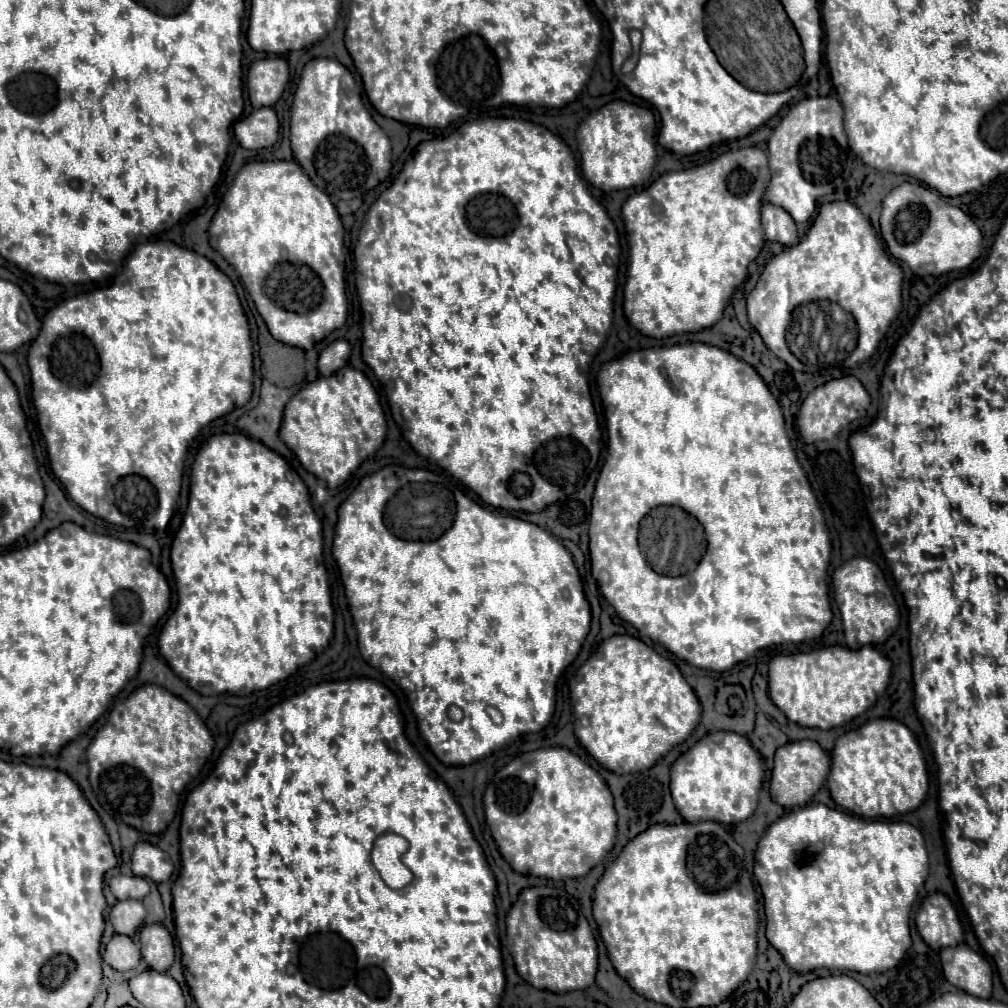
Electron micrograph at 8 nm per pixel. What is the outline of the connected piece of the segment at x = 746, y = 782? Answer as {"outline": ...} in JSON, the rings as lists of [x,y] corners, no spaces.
{"outline":[[[713,732],[699,740],[687,754],[671,766],[671,796],[685,822],[713,820],[737,824],[747,820],[757,808],[763,784],[763,766],[757,750],[747,738],[733,732]]]}

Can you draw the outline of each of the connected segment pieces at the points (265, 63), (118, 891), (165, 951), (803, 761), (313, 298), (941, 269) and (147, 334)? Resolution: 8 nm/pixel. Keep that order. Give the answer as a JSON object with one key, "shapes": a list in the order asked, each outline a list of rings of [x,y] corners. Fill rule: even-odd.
{"shapes":[[[[273,56],[255,60],[247,74],[247,88],[249,88],[249,100],[253,108],[273,106],[289,80],[289,66],[285,58]]],[[[117,874],[109,880],[109,888],[111,894],[117,900],[127,900],[127,898],[135,898],[135,900],[143,900],[149,894],[149,884],[145,878],[139,876],[125,876],[125,874]]],[[[161,924],[143,926],[139,932],[139,942],[141,942],[141,954],[149,964],[149,968],[157,972],[167,972],[175,958],[173,938],[167,932],[167,928]]],[[[799,740],[799,742],[787,742],[775,752],[775,766],[773,766],[773,778],[771,778],[771,796],[777,804],[783,808],[795,808],[805,806],[817,790],[823,786],[827,774],[829,774],[829,754],[813,740]]],[[[295,160],[245,164],[233,180],[233,198],[229,186],[211,220],[209,244],[227,260],[229,266],[241,272],[241,280],[251,300],[255,298],[255,308],[275,340],[309,350],[335,328],[346,325],[348,301],[344,264],[341,262],[343,224],[329,196],[311,184],[309,176],[299,168],[299,164],[295,164]]],[[[903,182],[893,188],[881,210],[881,236],[889,252],[905,262],[917,276],[941,276],[951,270],[963,270],[971,266],[979,252],[983,236],[974,220],[961,208],[951,206],[935,190]]],[[[173,242],[137,244],[131,256],[127,258],[121,274],[111,282],[111,286],[76,295],[50,309],[43,318],[41,334],[35,338],[35,342],[29,348],[29,368],[31,368],[31,384],[33,384],[31,396],[37,408],[37,422],[47,444],[51,470],[65,486],[67,494],[83,510],[87,510],[97,518],[107,520],[109,524],[135,528],[146,533],[156,530],[172,534],[167,528],[171,518],[177,513],[176,511],[180,511],[183,515],[189,501],[189,474],[185,471],[183,475],[185,452],[187,448],[188,451],[194,451],[189,444],[194,444],[196,439],[203,441],[201,443],[203,444],[205,442],[203,428],[215,418],[229,414],[233,408],[245,406],[251,400],[251,390],[253,390],[253,352],[251,352],[249,324],[239,304],[239,298],[235,294],[233,282],[219,268],[215,268],[215,264],[209,262],[205,256],[199,256]],[[63,430],[65,430],[65,438],[55,438]],[[127,476],[129,476],[129,484],[117,484]]]]}

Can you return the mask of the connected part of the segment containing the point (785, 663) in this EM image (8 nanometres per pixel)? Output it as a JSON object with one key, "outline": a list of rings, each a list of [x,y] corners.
{"outline":[[[829,646],[807,654],[775,656],[769,662],[769,696],[775,706],[795,724],[829,730],[851,722],[855,716],[871,708],[879,694],[885,692],[891,674],[891,660],[873,646],[849,650],[845,646]]]}

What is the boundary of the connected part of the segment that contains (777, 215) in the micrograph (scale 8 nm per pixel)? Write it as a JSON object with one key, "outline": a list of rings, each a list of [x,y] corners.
{"outline":[[[765,202],[761,208],[761,222],[767,240],[779,242],[783,246],[795,246],[799,242],[797,226],[791,220],[789,212],[785,212],[783,208]]]}

